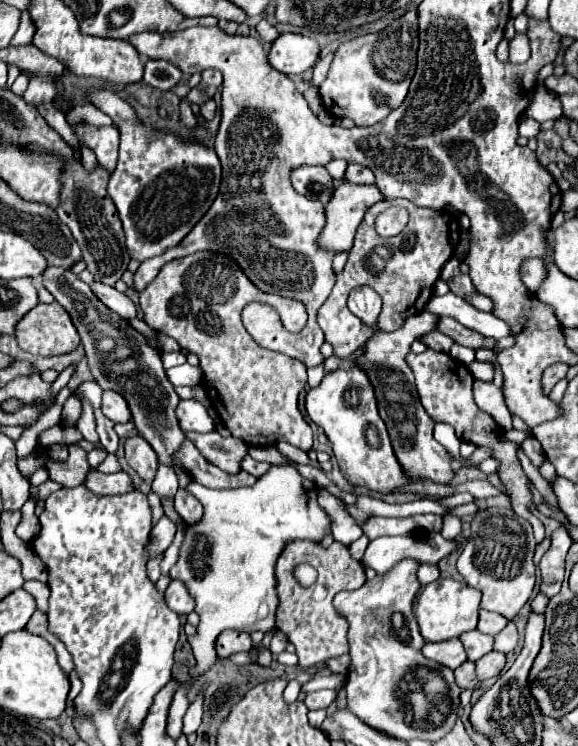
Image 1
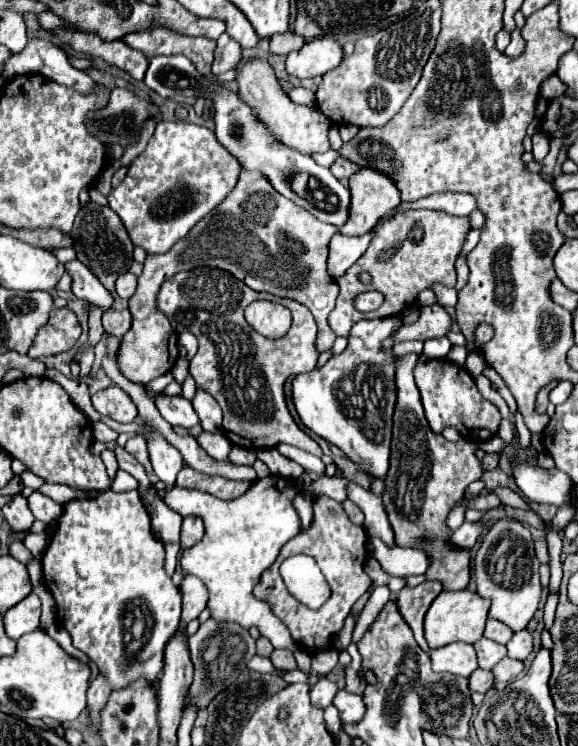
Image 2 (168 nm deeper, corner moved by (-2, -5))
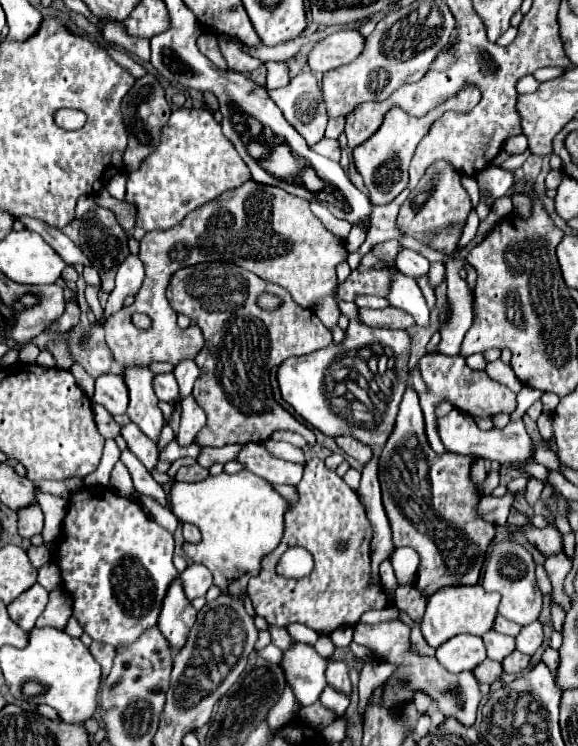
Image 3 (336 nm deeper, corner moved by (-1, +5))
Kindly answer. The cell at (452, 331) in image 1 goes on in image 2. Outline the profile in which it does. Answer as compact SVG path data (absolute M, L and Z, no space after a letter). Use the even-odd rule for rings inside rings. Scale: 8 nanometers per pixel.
M440 305L420 307L418 321L412 323L412 325L402 325L396 335L388 337L382 343L382 347L384 347L384 351L392 351L392 347L394 347L396 341L408 341L408 339L420 339L420 341L440 339L440 337L446 337L448 335L450 327L452 327L452 319L450 319L450 315L446 313L444 307L440 307Z

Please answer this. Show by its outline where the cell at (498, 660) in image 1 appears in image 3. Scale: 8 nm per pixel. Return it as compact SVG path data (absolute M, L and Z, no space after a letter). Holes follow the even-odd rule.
M513 651L509 657L505 657L501 661L501 665L503 665L505 673L517 675L517 673L521 673L521 671L525 671L529 667L529 661L531 661L531 657L527 657L527 655L519 653L519 651Z

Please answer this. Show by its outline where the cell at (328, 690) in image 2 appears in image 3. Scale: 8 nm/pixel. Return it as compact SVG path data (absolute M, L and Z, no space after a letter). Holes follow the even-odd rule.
M293 643L291 651L283 651L281 669L285 673L287 685L291 687L299 707L315 703L325 689L325 667L327 661L309 643Z

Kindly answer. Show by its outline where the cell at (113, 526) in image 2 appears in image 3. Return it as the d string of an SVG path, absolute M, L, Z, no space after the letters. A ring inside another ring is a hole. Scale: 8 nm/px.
M83 487L79 491L75 491L69 499L69 511L67 511L67 517L63 521L63 539L55 551L55 563L61 567L61 577L63 577L63 587L69 591L69 595L73 597L73 617L79 619L83 631L95 639L95 641L103 641L103 643L109 643L113 647L119 647L119 645L125 645L129 641L135 641L147 627L153 627L157 625L157 619L159 619L159 613L161 613L161 605L163 605L163 597L171 585L171 581L175 577L179 577L177 569L173 567L173 535L163 529L161 525L157 525L149 515L145 515L145 511L131 499L125 499L125 497L119 497L115 495L109 487Z

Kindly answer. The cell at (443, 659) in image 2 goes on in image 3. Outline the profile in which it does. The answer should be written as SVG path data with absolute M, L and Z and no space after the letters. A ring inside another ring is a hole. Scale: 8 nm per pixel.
M455 635L437 649L435 657L451 673L473 671L481 661L487 659L483 639L475 635Z

